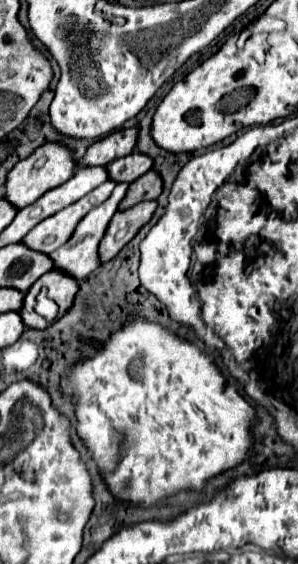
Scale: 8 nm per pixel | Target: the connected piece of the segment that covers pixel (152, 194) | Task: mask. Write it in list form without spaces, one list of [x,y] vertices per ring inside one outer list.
[[[149,170],[139,180],[129,184],[127,196],[121,200],[119,210],[127,210],[127,208],[131,208],[139,202],[145,202],[145,200],[157,200],[161,194],[161,188],[163,188],[161,176],[155,170]]]

